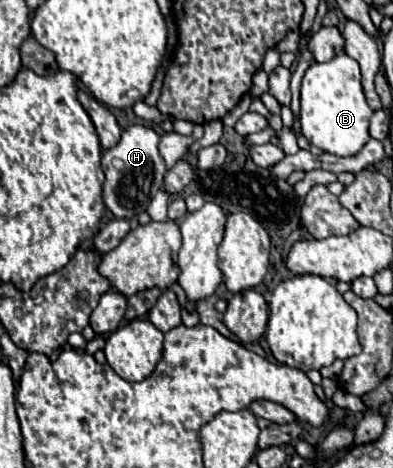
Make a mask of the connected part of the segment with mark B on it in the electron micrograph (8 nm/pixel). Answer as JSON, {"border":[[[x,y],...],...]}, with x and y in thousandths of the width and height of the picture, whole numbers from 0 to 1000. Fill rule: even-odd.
{"border":[[[863,115],[847,128],[812,137],[796,132],[766,179],[766,282],[771,291],[822,325],[852,333],[898,333],[929,303],[939,303],[939,252],[949,235],[939,231],[924,188],[908,128],[883,115]]]}

